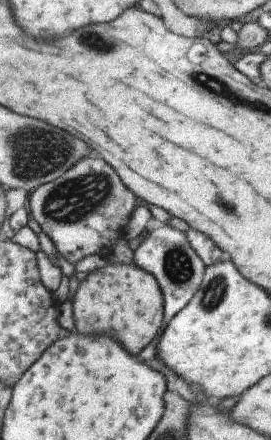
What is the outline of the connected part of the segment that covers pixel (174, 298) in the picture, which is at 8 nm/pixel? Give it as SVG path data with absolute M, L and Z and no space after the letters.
M151 217L146 222L147 236L133 251L132 262L138 269L150 274L157 281L163 302L163 320L161 326L178 313L199 288L204 273L204 264L182 236L182 232L169 228L165 223Z

